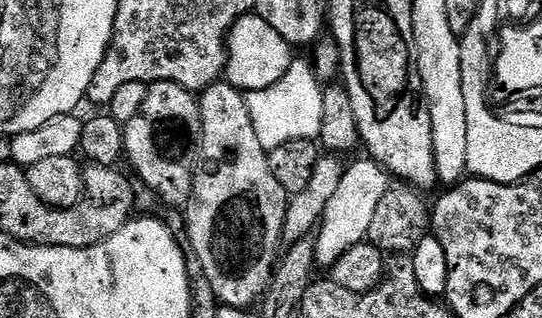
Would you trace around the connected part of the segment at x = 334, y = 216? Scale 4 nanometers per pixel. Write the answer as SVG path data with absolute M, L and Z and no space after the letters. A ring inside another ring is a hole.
M368 157L363 158L345 170L338 190L334 192L330 205L326 205L326 213L318 224L318 230L314 235L317 268L331 269L338 261L338 257L342 257L342 253L367 240L374 209L386 194L390 176L379 163L372 162Z

